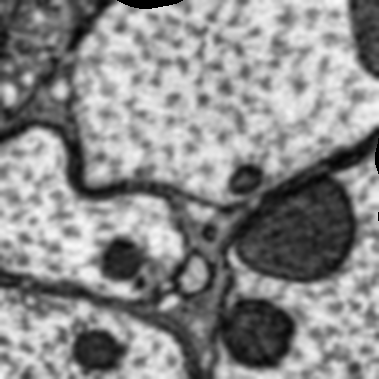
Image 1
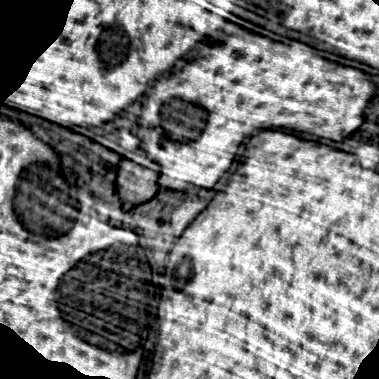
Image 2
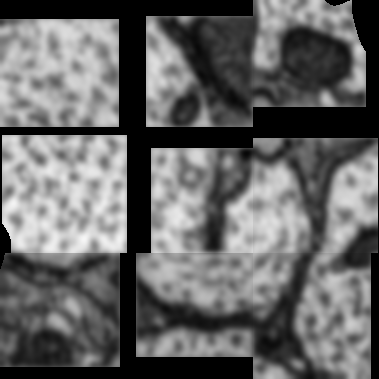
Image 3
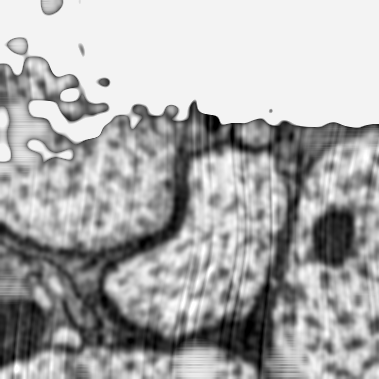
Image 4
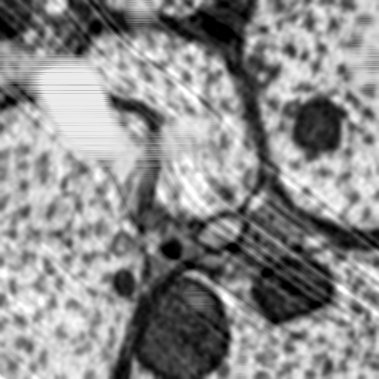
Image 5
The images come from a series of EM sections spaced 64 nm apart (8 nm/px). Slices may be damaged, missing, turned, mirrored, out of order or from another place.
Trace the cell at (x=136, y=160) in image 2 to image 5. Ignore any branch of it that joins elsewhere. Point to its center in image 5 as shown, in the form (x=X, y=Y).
(x=224, y=231)

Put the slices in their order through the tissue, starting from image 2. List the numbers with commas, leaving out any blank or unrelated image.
2, 1, 5, 4, 3

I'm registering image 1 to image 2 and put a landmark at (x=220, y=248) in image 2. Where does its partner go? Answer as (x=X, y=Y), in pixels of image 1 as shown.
(x=209, y=156)

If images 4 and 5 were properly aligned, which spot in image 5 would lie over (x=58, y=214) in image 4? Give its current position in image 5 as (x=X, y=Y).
(x=42, y=139)

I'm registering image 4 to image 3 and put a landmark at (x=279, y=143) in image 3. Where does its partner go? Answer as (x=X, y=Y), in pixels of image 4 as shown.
(x=271, y=131)

